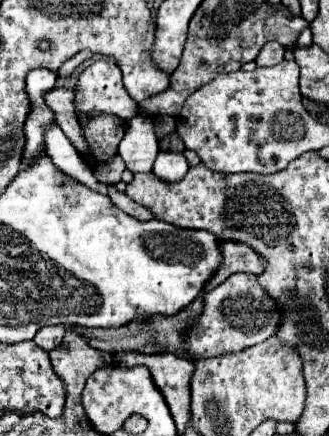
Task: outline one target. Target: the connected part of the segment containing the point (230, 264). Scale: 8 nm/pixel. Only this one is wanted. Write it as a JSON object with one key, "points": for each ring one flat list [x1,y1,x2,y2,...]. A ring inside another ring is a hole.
{"points":[[223,243,221,247,221,265,213,273,213,277,205,283,205,291,215,289,233,273,261,273,263,261,261,257,243,243]]}

